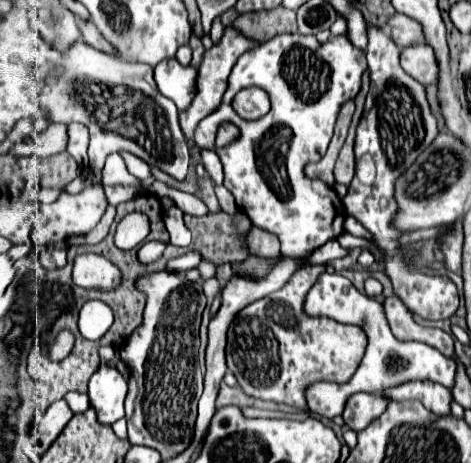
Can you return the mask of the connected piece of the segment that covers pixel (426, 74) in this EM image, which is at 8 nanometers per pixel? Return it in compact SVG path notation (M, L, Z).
M410 45L400 51L400 65L422 85L436 83L436 59L428 45Z

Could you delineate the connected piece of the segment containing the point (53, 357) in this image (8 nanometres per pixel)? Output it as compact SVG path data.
M64 329L64 331L60 331L60 333L56 335L54 343L50 345L50 349L48 349L48 359L50 359L50 361L62 361L70 354L73 347L74 335L72 335L68 329Z

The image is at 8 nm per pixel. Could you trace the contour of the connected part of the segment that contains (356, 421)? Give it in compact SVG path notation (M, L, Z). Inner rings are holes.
M354 393L352 397L348 397L344 405L344 413L342 413L344 423L352 431L360 431L366 425L370 425L372 419L380 417L386 405L388 405L388 399L380 393Z

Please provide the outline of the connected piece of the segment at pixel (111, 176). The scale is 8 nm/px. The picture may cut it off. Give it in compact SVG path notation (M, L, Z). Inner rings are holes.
M110 153L106 157L106 165L102 169L102 183L104 185L122 185L122 183L130 183L130 185L144 185L140 179L132 177L124 165L124 159L120 157L120 153Z

